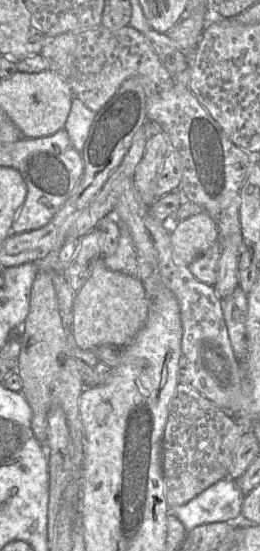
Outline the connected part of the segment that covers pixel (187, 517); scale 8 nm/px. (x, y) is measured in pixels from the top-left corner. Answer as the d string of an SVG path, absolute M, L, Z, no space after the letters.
M224 478L188 503L170 509L188 531L196 526L215 522L236 522L241 517L244 495L237 482Z

